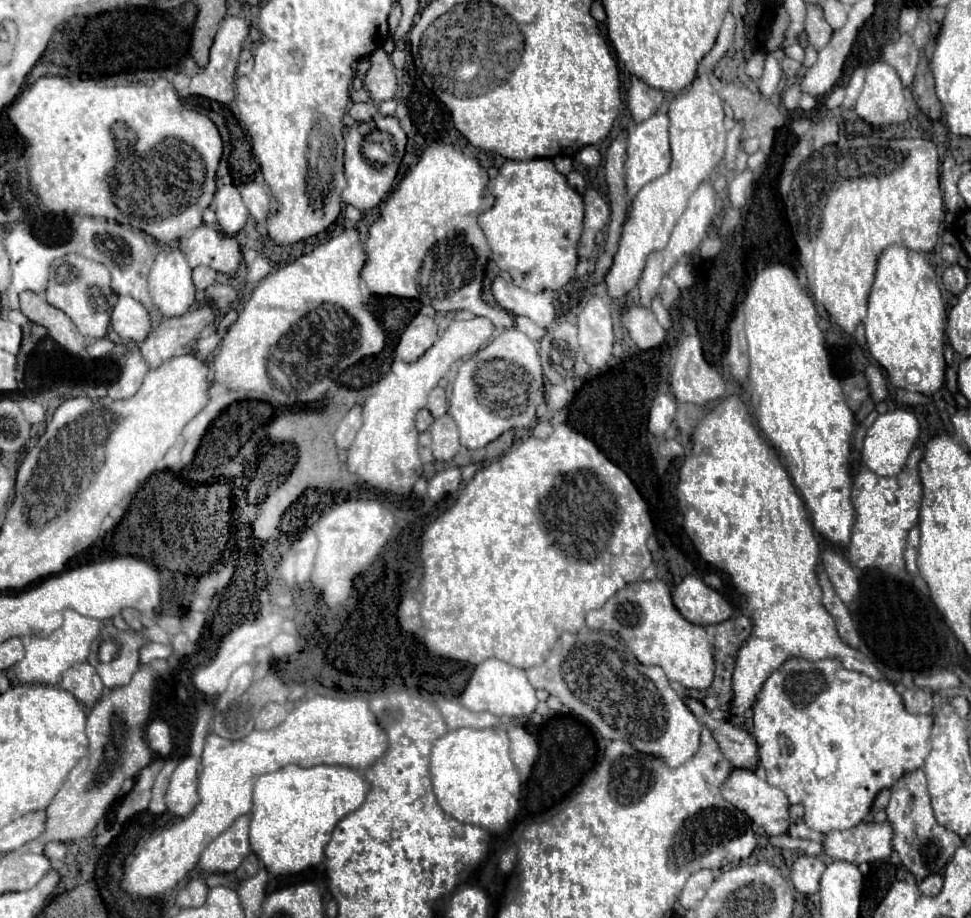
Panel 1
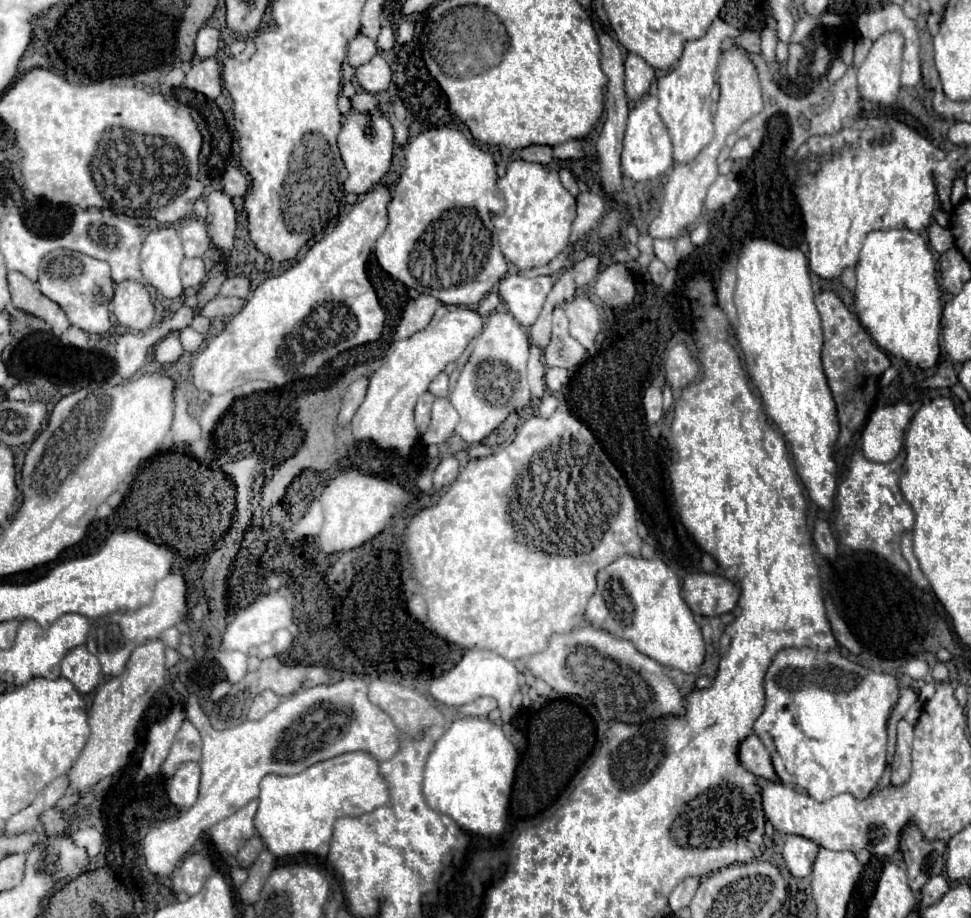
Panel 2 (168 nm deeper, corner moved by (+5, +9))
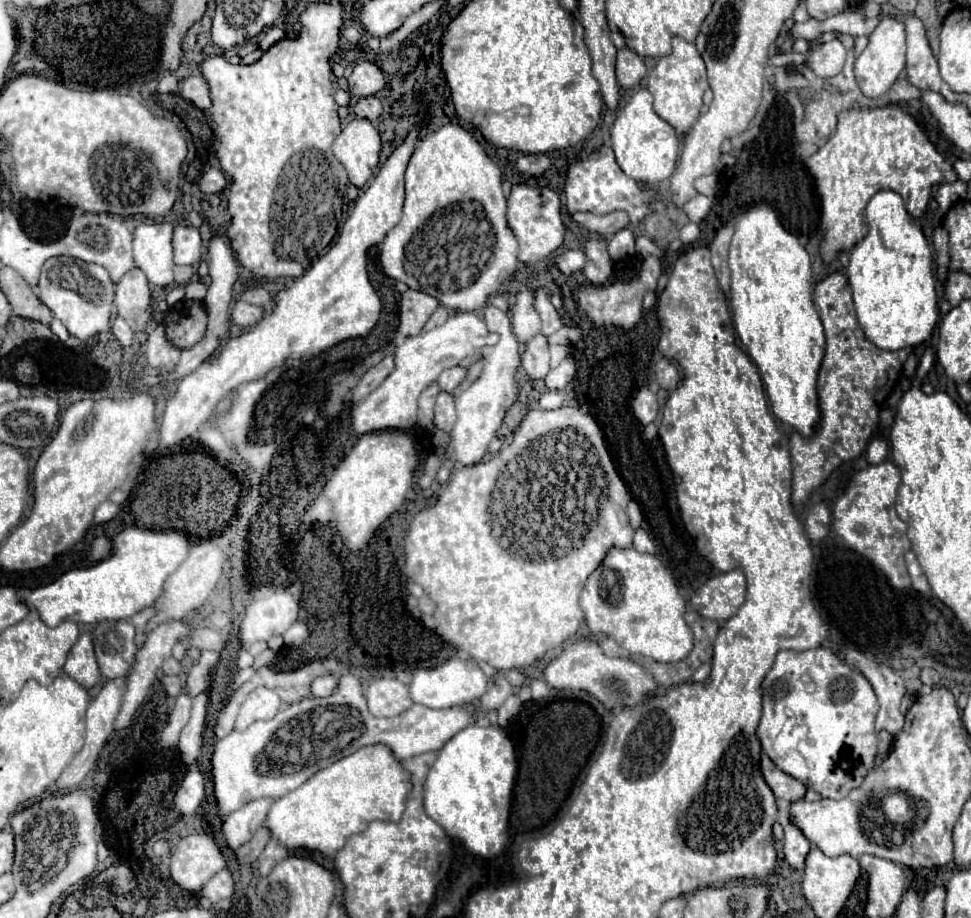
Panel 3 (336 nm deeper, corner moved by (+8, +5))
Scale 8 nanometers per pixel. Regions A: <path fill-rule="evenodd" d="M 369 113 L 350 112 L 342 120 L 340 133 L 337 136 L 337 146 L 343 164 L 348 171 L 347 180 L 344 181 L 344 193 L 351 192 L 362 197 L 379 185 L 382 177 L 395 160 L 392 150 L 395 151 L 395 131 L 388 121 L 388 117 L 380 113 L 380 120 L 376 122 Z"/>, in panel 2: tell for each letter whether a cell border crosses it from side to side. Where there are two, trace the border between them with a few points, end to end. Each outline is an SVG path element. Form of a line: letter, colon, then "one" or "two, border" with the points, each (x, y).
A: one

